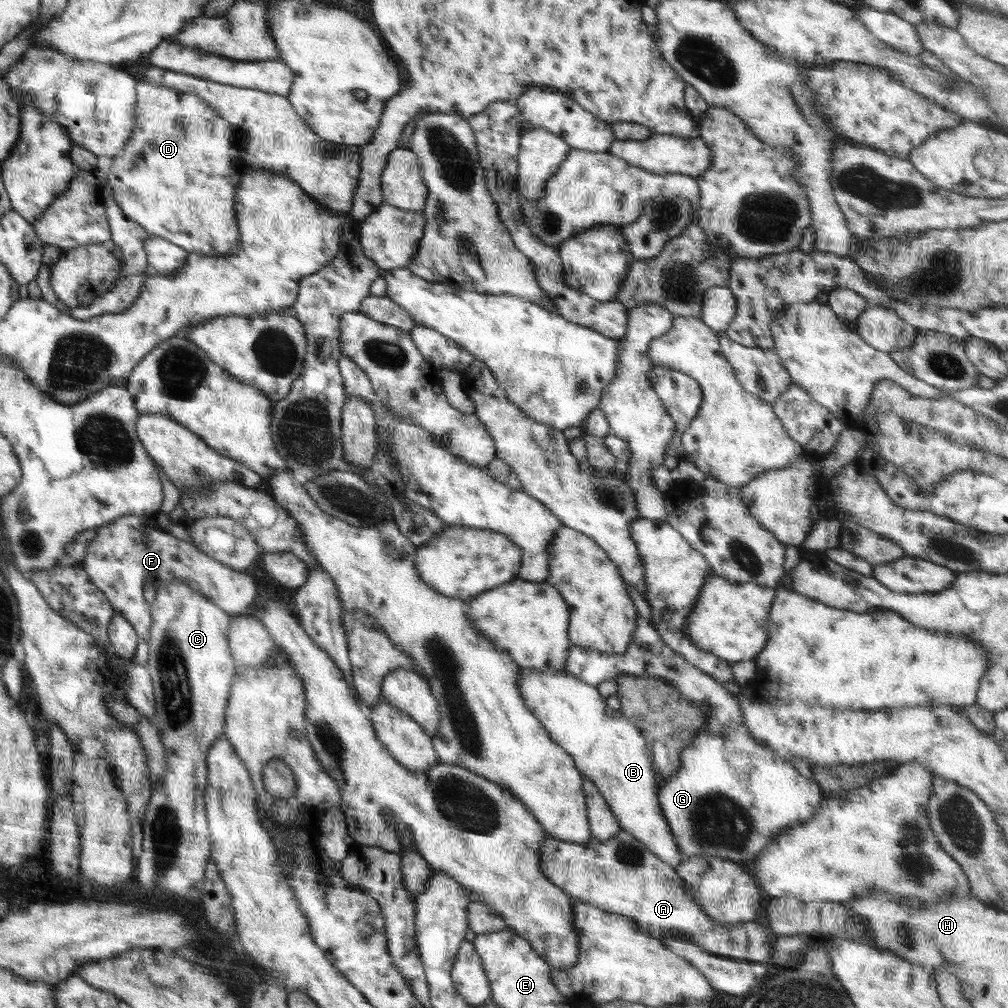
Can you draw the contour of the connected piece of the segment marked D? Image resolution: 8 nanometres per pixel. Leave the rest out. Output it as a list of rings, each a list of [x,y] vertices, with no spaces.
[[[141,81],[138,85],[138,116],[136,119],[136,133],[132,133],[132,140],[128,142],[121,156],[114,157],[111,167],[108,170],[104,188],[108,186],[114,191],[114,199],[118,201],[124,213],[134,221],[138,221],[149,235],[160,236],[173,242],[174,244],[184,248],[194,254],[200,256],[224,256],[224,254],[232,254],[240,242],[239,226],[236,223],[236,211],[234,211],[234,196],[236,196],[236,188],[240,184],[240,179],[245,172],[248,172],[250,166],[240,156],[240,152],[234,148],[232,140],[231,124],[224,120],[217,109],[213,109],[205,100],[191,93],[184,93],[173,90],[172,88],[160,87],[148,81]]]

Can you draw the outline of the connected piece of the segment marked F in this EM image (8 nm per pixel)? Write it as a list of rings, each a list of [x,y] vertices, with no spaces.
[[[124,515],[109,525],[96,528],[96,537],[88,544],[83,560],[84,571],[110,601],[114,612],[120,611],[138,635],[150,642],[151,605],[144,599],[144,586],[168,586],[172,582],[188,584],[218,608],[230,614],[244,612],[256,602],[256,584],[244,572],[230,570],[186,540],[152,528],[147,516]]]

